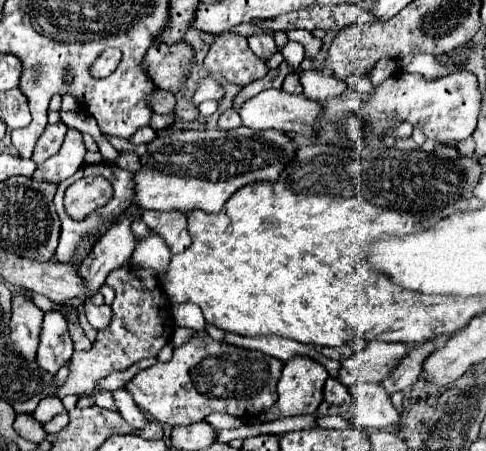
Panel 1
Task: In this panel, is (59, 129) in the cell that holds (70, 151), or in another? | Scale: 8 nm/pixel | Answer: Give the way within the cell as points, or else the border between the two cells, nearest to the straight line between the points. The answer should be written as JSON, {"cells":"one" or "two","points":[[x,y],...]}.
{"cells":"two","points":[[37,165],[41,165],[50,157],[56,155],[56,153],[60,150],[62,143],[64,142],[67,130],[69,128]]}

